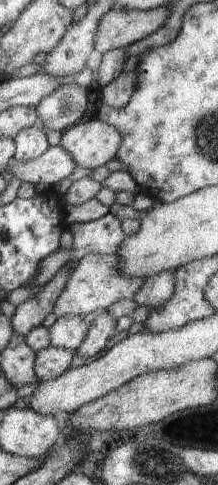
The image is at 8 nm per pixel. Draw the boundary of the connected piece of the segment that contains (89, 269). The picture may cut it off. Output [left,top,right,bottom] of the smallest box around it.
[53,254,146,317]

